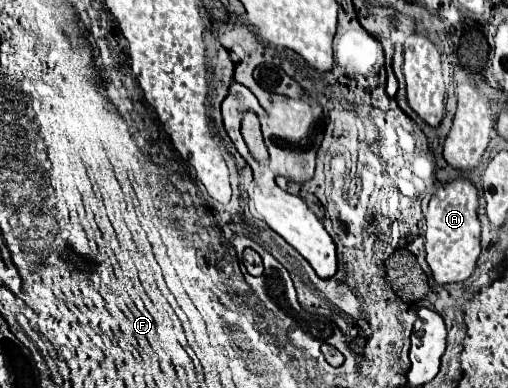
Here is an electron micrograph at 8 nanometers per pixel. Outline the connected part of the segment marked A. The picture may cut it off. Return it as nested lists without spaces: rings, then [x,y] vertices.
[[[455,179],[443,187],[437,189],[437,193],[429,201],[429,209],[425,213],[425,253],[427,253],[427,265],[431,267],[433,279],[439,285],[465,281],[475,265],[477,257],[481,253],[479,233],[481,225],[477,219],[477,205],[479,195],[471,181],[467,179]]]

